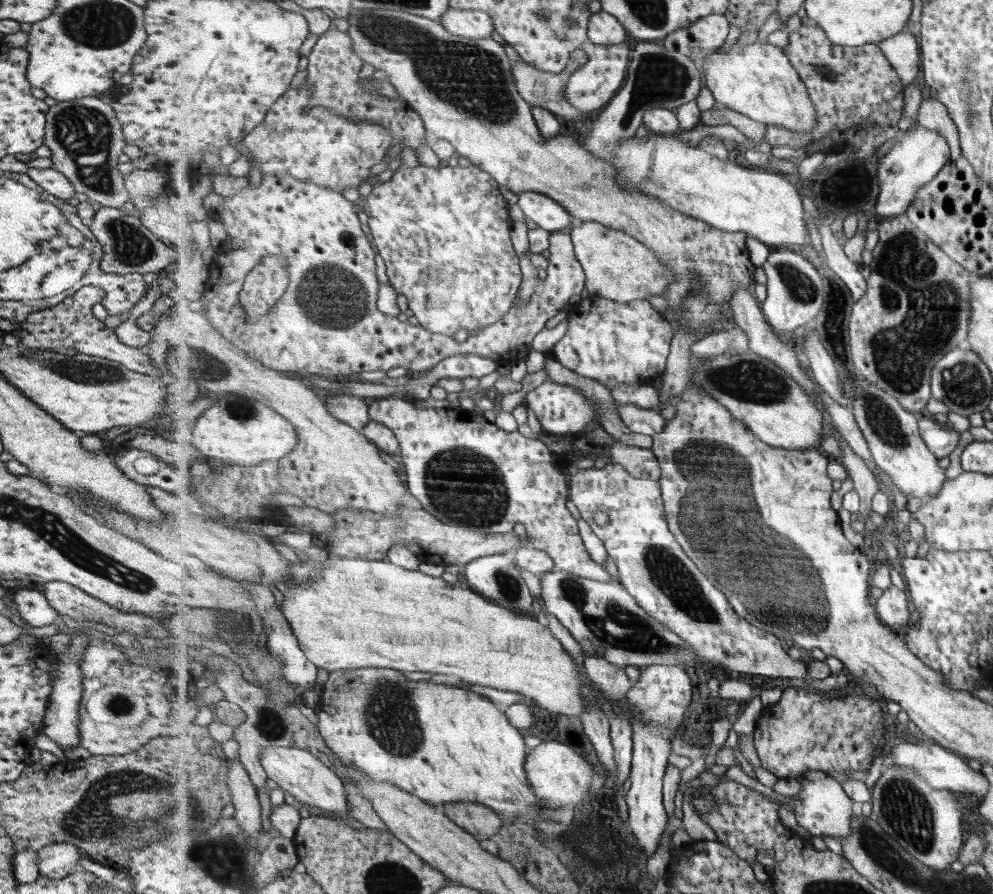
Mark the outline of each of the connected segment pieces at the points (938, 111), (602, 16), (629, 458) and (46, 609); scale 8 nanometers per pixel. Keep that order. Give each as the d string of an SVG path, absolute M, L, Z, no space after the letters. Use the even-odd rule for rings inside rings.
M925 96L919 109L918 122L921 126L944 135L951 148L950 161L956 161L963 156L958 126L951 118L948 108L939 99Z
M601 11L591 14L588 37L598 45L618 46L625 42L627 28L613 13Z
M616 441L612 443L609 451L611 452L613 462L622 464L637 478L659 481L662 477L659 459L652 448L646 449L638 446L629 446Z
M28 587L18 588L14 594L18 606L18 615L26 623L25 625L28 625L27 627L47 626L57 619L57 612L48 605L43 593Z

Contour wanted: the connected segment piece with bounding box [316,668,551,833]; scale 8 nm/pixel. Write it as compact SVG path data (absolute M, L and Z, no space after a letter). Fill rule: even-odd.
M393 668L353 669L359 680L351 680L349 671L329 673L316 710L319 732L342 764L439 807L446 802L483 804L533 833L535 822L551 821L549 816L531 816L531 810L542 813L546 809L537 805L541 804L541 798L537 798L527 778L525 759L528 752L524 732L512 725L506 711L501 712L481 694L453 685L407 680L405 672Z

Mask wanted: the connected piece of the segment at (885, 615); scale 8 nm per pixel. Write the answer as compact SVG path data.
M891 585L886 591L880 592L875 599L875 605L882 622L902 635L901 626L907 623L911 616L911 603L907 594L897 586Z

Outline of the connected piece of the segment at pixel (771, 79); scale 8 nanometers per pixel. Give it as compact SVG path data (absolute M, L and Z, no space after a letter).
M759 41L741 46L738 42L732 45L729 53L718 48L716 52L698 64L703 68L701 72L706 79L705 85L715 95L717 104L727 105L757 122L782 126L793 132L812 132L818 125L817 109L809 94L808 86L801 79L799 72L795 70L784 49L779 46L773 46L767 42L759 43Z

